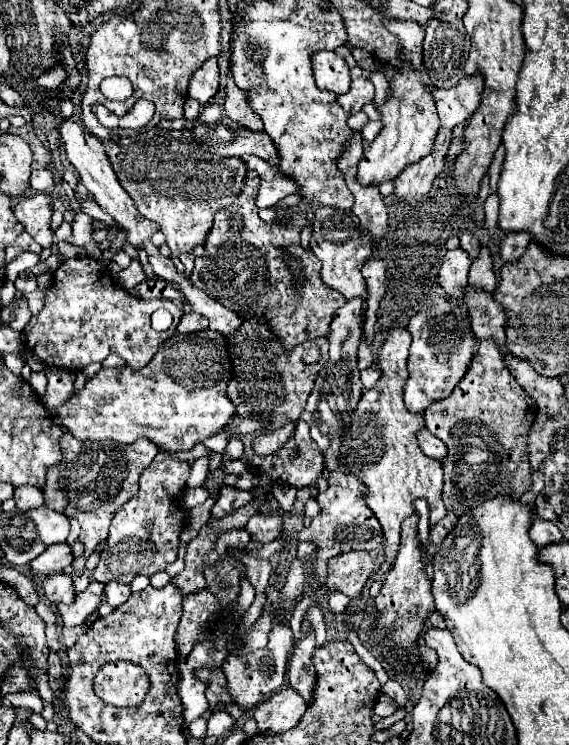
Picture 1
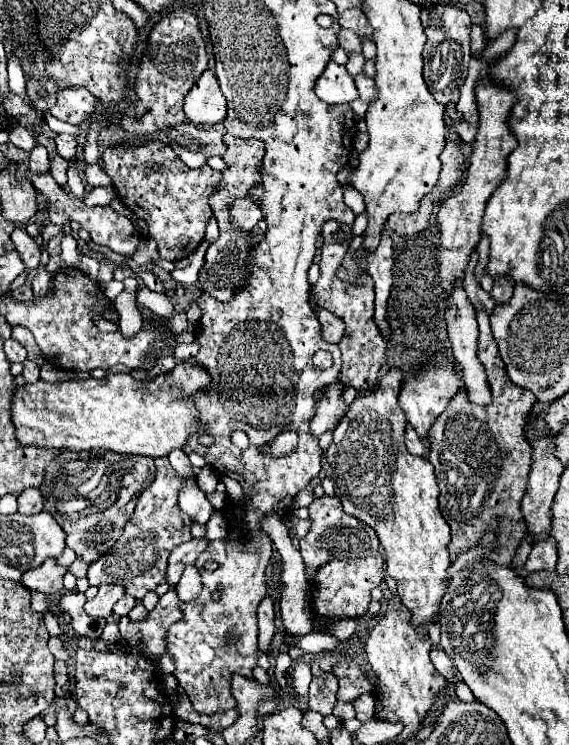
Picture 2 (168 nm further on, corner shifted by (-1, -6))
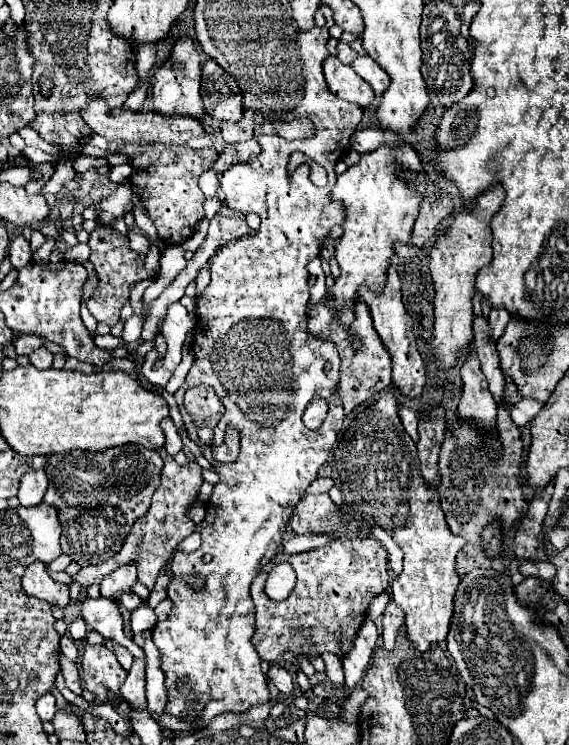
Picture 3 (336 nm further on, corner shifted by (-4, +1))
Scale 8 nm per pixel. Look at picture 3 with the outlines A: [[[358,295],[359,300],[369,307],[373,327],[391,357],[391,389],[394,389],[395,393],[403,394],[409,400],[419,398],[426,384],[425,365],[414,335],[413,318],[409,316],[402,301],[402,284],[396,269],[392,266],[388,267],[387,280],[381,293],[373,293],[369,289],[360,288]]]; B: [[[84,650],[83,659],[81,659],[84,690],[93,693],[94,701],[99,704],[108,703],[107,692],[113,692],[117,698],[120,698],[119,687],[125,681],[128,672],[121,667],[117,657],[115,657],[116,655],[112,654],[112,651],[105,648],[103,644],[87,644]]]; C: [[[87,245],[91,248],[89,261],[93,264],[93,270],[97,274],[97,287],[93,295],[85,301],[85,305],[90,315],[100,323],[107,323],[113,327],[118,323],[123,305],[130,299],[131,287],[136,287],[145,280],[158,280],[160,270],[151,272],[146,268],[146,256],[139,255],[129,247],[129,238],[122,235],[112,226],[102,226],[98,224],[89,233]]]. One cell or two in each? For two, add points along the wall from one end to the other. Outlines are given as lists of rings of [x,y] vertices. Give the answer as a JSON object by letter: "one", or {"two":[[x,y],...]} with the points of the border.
{"A":"one","B":"one","C":"one"}

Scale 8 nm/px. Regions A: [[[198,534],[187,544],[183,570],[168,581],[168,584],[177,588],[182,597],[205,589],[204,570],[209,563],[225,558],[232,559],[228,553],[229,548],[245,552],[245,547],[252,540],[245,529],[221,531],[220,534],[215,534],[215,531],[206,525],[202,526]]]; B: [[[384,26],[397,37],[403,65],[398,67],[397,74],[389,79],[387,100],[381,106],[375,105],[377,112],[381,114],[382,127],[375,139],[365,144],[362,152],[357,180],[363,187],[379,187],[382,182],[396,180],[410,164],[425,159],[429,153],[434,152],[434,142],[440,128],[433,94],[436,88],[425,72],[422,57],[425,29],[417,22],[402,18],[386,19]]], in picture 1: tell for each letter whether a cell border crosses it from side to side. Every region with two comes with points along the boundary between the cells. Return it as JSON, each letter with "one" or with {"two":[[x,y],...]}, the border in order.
{"A":"one","B":"one"}

